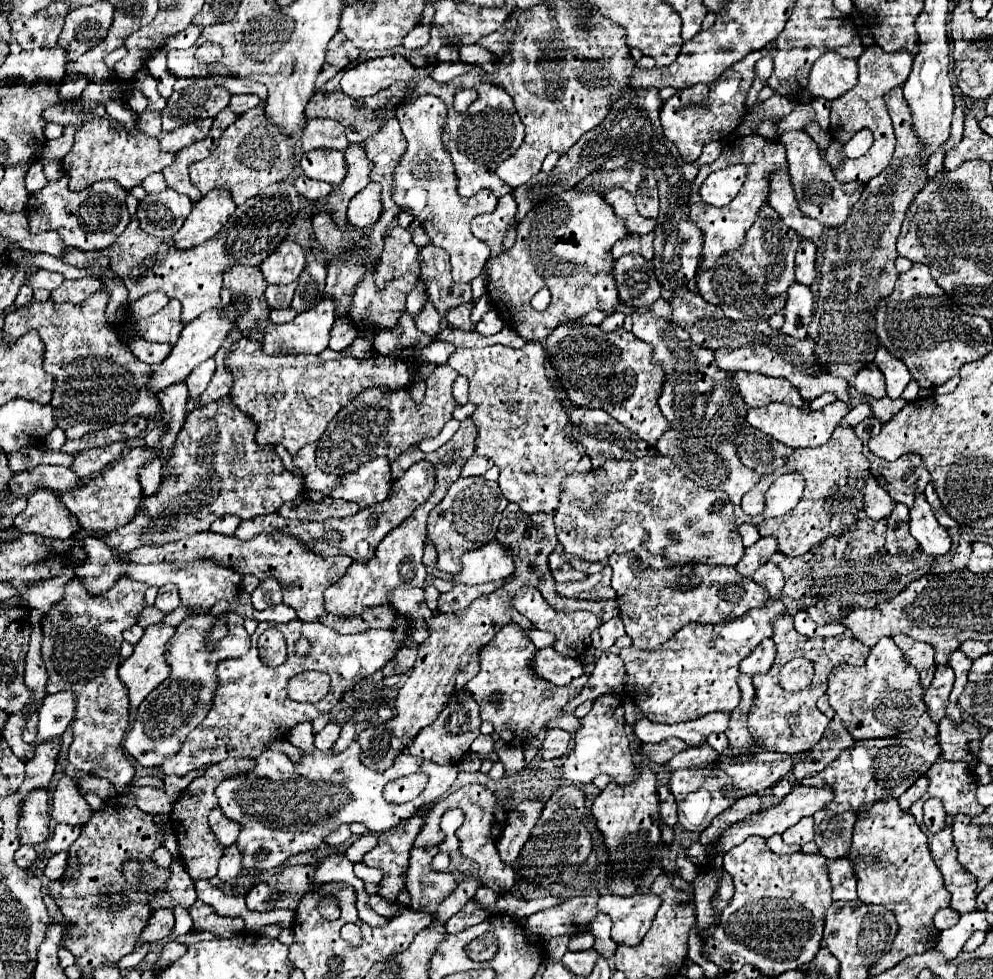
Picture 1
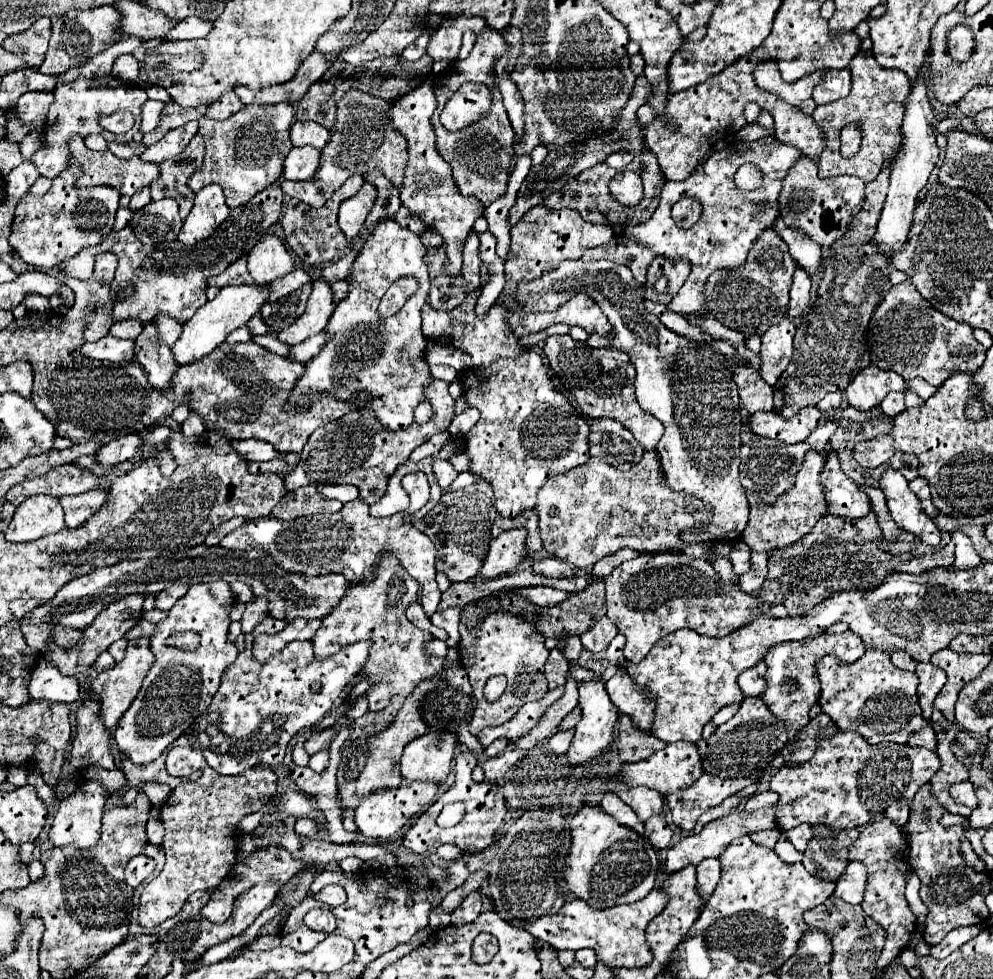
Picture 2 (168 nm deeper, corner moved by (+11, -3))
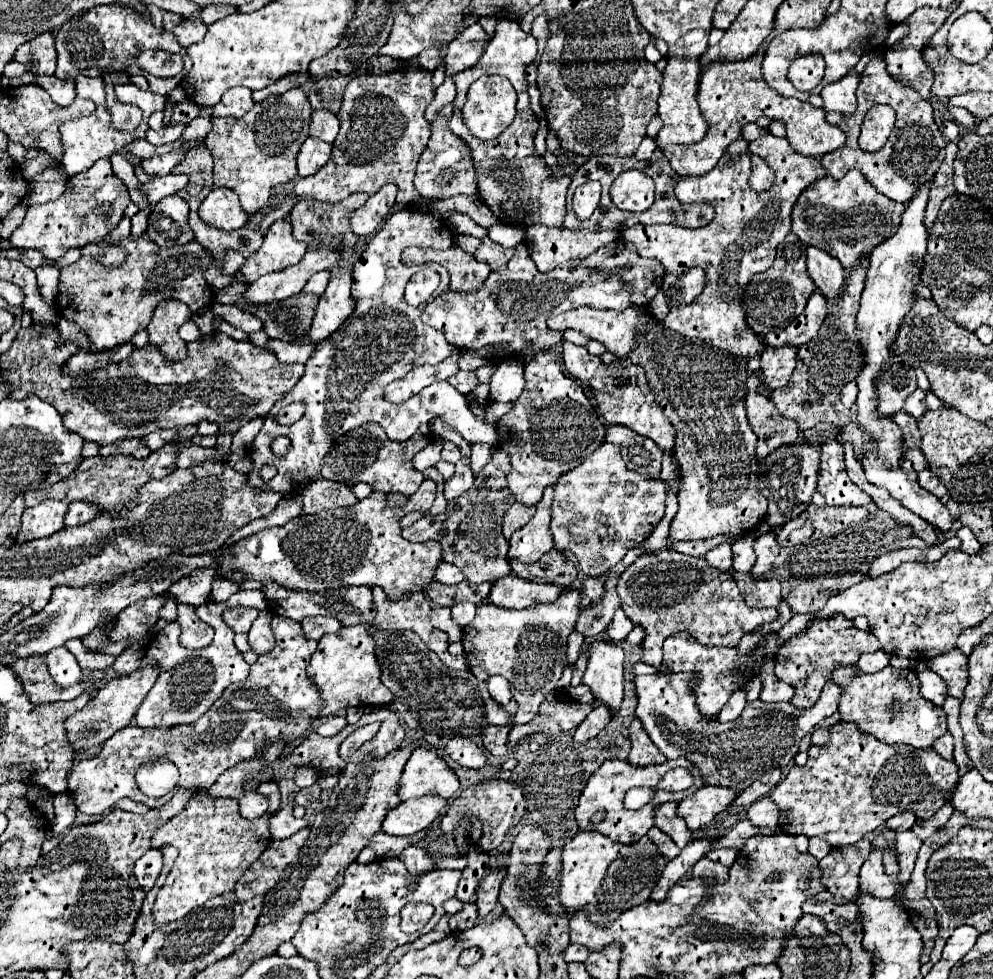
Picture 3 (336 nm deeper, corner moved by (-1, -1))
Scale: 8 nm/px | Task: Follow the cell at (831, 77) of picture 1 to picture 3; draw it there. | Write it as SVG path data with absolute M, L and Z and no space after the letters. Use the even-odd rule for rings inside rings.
M852 70L848 76L840 78L838 82L832 82L824 86L820 92L824 100L824 110L826 112L838 112L842 116L852 116L856 114L856 88L858 88L860 76Z

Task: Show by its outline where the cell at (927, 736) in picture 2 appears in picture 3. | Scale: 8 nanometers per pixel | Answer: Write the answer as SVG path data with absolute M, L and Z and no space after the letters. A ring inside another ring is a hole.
M944 734L942 738L938 738L938 742L934 742L932 746L942 758L946 760L952 760L952 750L954 750L954 742L952 742L952 736L950 734Z

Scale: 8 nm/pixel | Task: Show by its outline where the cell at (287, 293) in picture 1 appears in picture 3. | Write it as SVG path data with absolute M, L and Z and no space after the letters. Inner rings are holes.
M318 272L314 274L308 284L304 286L304 292L310 292L310 294L316 294L316 296L322 296L326 286L328 286L328 280L330 280L330 272Z

